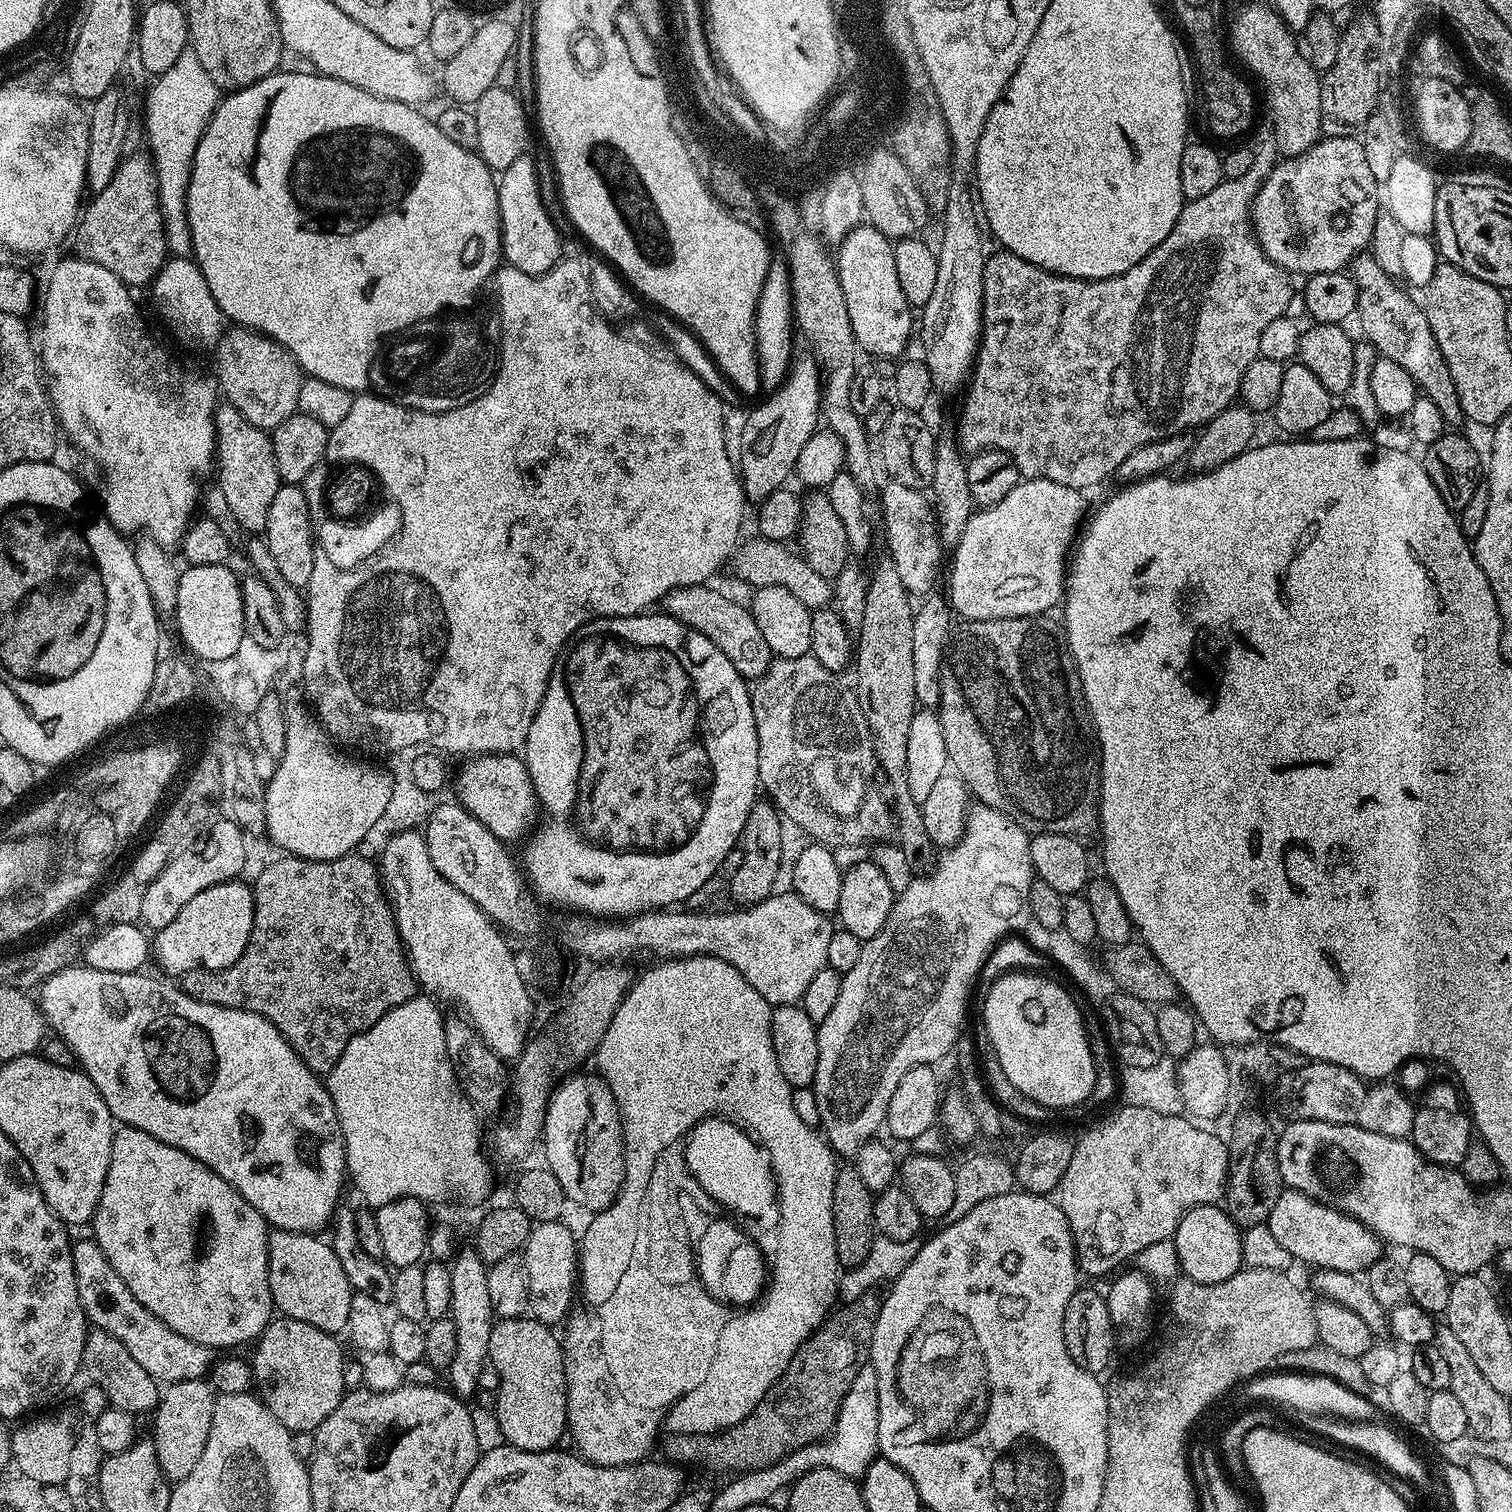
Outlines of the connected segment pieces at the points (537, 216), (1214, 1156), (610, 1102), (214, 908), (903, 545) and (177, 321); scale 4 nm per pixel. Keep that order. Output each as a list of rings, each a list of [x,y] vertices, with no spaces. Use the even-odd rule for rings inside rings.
[[[525,154],[514,158],[510,166],[498,176],[496,193],[500,207],[500,247],[502,256],[511,267],[531,276],[541,276],[560,263],[560,232],[540,197],[540,184],[536,181],[536,164]]]
[[[1120,1106],[1109,1120],[1096,1124],[1081,1140],[1074,1143],[1074,1158],[1070,1158],[1070,1166],[1066,1166],[1066,1174],[1062,1174],[1062,1182],[1058,1189],[1058,1203],[1060,1209],[1068,1219],[1068,1229],[1072,1231],[1072,1240],[1076,1243],[1076,1262],[1081,1273],[1088,1276],[1104,1276],[1107,1272],[1115,1273],[1121,1266],[1139,1256],[1146,1246],[1154,1246],[1154,1242],[1171,1240],[1175,1237],[1182,1218],[1192,1208],[1203,1204],[1219,1205],[1224,1198],[1224,1190],[1228,1186],[1228,1146],[1223,1139],[1220,1140],[1212,1132],[1199,1128],[1199,1123],[1185,1118],[1183,1115],[1171,1116],[1170,1114],[1158,1114],[1158,1110],[1142,1110],[1141,1108],[1129,1108]]]
[[[572,1074],[563,1082],[557,1083],[552,1097],[548,1100],[548,1109],[544,1111],[544,1130],[542,1133],[542,1148],[544,1144],[544,1156],[546,1166],[554,1174],[554,1178],[558,1178],[558,1182],[562,1182],[562,1190],[565,1197],[569,1201],[572,1200],[580,1208],[585,1208],[588,1214],[601,1212],[604,1208],[609,1208],[616,1201],[616,1195],[620,1193],[620,1187],[624,1181],[624,1127],[620,1124],[620,1108],[616,1104],[614,1094],[610,1090],[610,1086],[604,1083],[604,1077],[599,1074],[593,1076],[576,1076],[580,1074]]]
[[[237,878],[231,880],[230,882],[222,882],[218,886],[210,886],[210,890],[202,890],[202,894],[197,894],[191,902],[186,902],[186,906],[182,906],[182,910],[178,910],[178,918],[174,918],[174,922],[170,922],[170,926],[159,929],[155,933],[154,939],[150,944],[150,952],[154,957],[154,960],[157,960],[166,971],[172,975],[172,978],[179,978],[185,976],[187,972],[217,972],[223,968],[228,968],[234,962],[238,962],[238,958],[246,950],[248,945],[248,939],[252,933],[252,927],[254,926],[254,898],[252,897],[252,884],[246,882],[243,884],[243,879]]]
[[[888,482],[883,485],[879,502],[880,516],[884,520],[884,540],[888,543],[887,555],[891,556],[908,595],[923,598],[937,587],[936,571],[940,568],[942,555],[936,514],[929,497],[919,488]]]
[[[171,257],[166,260],[162,270],[153,280],[150,291],[161,316],[180,337],[210,346],[223,335],[223,312],[206,285],[205,275],[193,259]]]

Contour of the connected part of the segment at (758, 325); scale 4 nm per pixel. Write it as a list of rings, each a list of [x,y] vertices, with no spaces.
[[[773,255],[769,259],[767,280],[763,284],[755,316],[756,357],[759,358],[761,387],[765,391],[772,392],[779,388],[791,369],[794,358],[794,355],[792,356],[793,320],[789,264],[783,255]]]

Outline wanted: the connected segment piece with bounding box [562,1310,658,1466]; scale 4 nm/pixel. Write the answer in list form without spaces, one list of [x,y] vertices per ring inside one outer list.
[[[579,1310],[573,1311],[571,1315],[567,1317],[566,1323],[563,1325],[564,1332],[562,1331],[562,1343],[564,1345],[564,1373],[566,1374],[566,1382],[568,1383],[568,1426],[567,1431],[572,1432],[572,1440],[576,1443],[575,1451],[579,1453],[583,1459],[588,1460],[591,1464],[597,1464],[598,1466],[626,1466],[627,1464],[638,1464],[649,1459],[652,1447],[657,1447],[658,1441],[654,1436],[653,1425],[654,1422],[651,1418],[645,1420],[639,1419],[635,1413],[634,1408],[628,1408],[621,1397],[618,1397],[615,1384],[612,1382],[612,1375],[610,1374],[610,1366],[606,1366],[606,1358],[602,1354],[600,1349],[600,1329],[594,1319],[593,1313],[588,1310],[587,1312],[579,1312]]]

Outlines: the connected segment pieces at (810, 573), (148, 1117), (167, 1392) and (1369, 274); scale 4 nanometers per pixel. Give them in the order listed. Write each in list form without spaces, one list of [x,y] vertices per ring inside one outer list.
[[[754,536],[754,539],[748,542],[743,541],[730,558],[730,568],[731,566],[733,574],[738,579],[749,582],[753,589],[782,586],[812,611],[827,607],[834,598],[831,581],[818,574],[803,556],[793,549],[788,549],[781,541],[768,540],[761,536]]]
[[[87,966],[79,967],[62,968],[60,972],[44,980],[38,988],[38,1003],[40,1011],[44,1013],[47,1027],[72,1047],[79,1067],[90,1078],[90,1082],[94,1082],[98,1094],[102,1094],[113,1121],[142,1130],[210,1166],[210,1170],[226,1178],[226,1182],[230,1182],[230,1186],[234,1186],[234,1190],[238,1190],[238,1194],[242,1194],[242,1198],[246,1198],[246,1202],[250,1202],[250,1206],[254,1206],[254,1210],[258,1210],[258,1214],[262,1214],[262,1218],[268,1221],[273,1229],[323,1233],[323,1228],[325,1231],[336,1215],[337,1207],[341,1203],[340,1191],[343,1190],[344,1184],[346,1188],[342,1126],[325,1081],[312,1072],[302,1058],[298,1058],[296,1051],[289,1046],[288,1039],[274,1027],[272,1021],[259,1016],[257,1012],[198,1002],[186,995],[175,983],[163,984],[152,976],[144,976],[143,971],[107,972]]]
[[[207,1379],[174,1382],[161,1391],[160,1401],[151,1417],[150,1439],[156,1447],[158,1466],[169,1482],[186,1478],[186,1474],[194,1470],[198,1458],[202,1458],[202,1450],[206,1450],[206,1438],[210,1438],[210,1422],[216,1398],[217,1393]]]
[[[1371,254],[1357,256],[1350,265],[1350,275],[1358,290],[1354,316],[1360,319],[1363,339],[1380,356],[1390,358],[1390,362],[1398,362],[1398,366],[1402,366],[1402,370],[1414,378],[1417,389],[1438,406],[1445,425],[1460,426],[1456,424],[1465,423],[1458,386],[1450,375],[1450,366],[1446,366],[1446,358],[1442,358],[1442,350],[1434,338],[1434,330],[1430,330],[1423,307],[1417,301],[1416,304],[1412,301],[1413,293],[1396,278],[1386,274]]]

